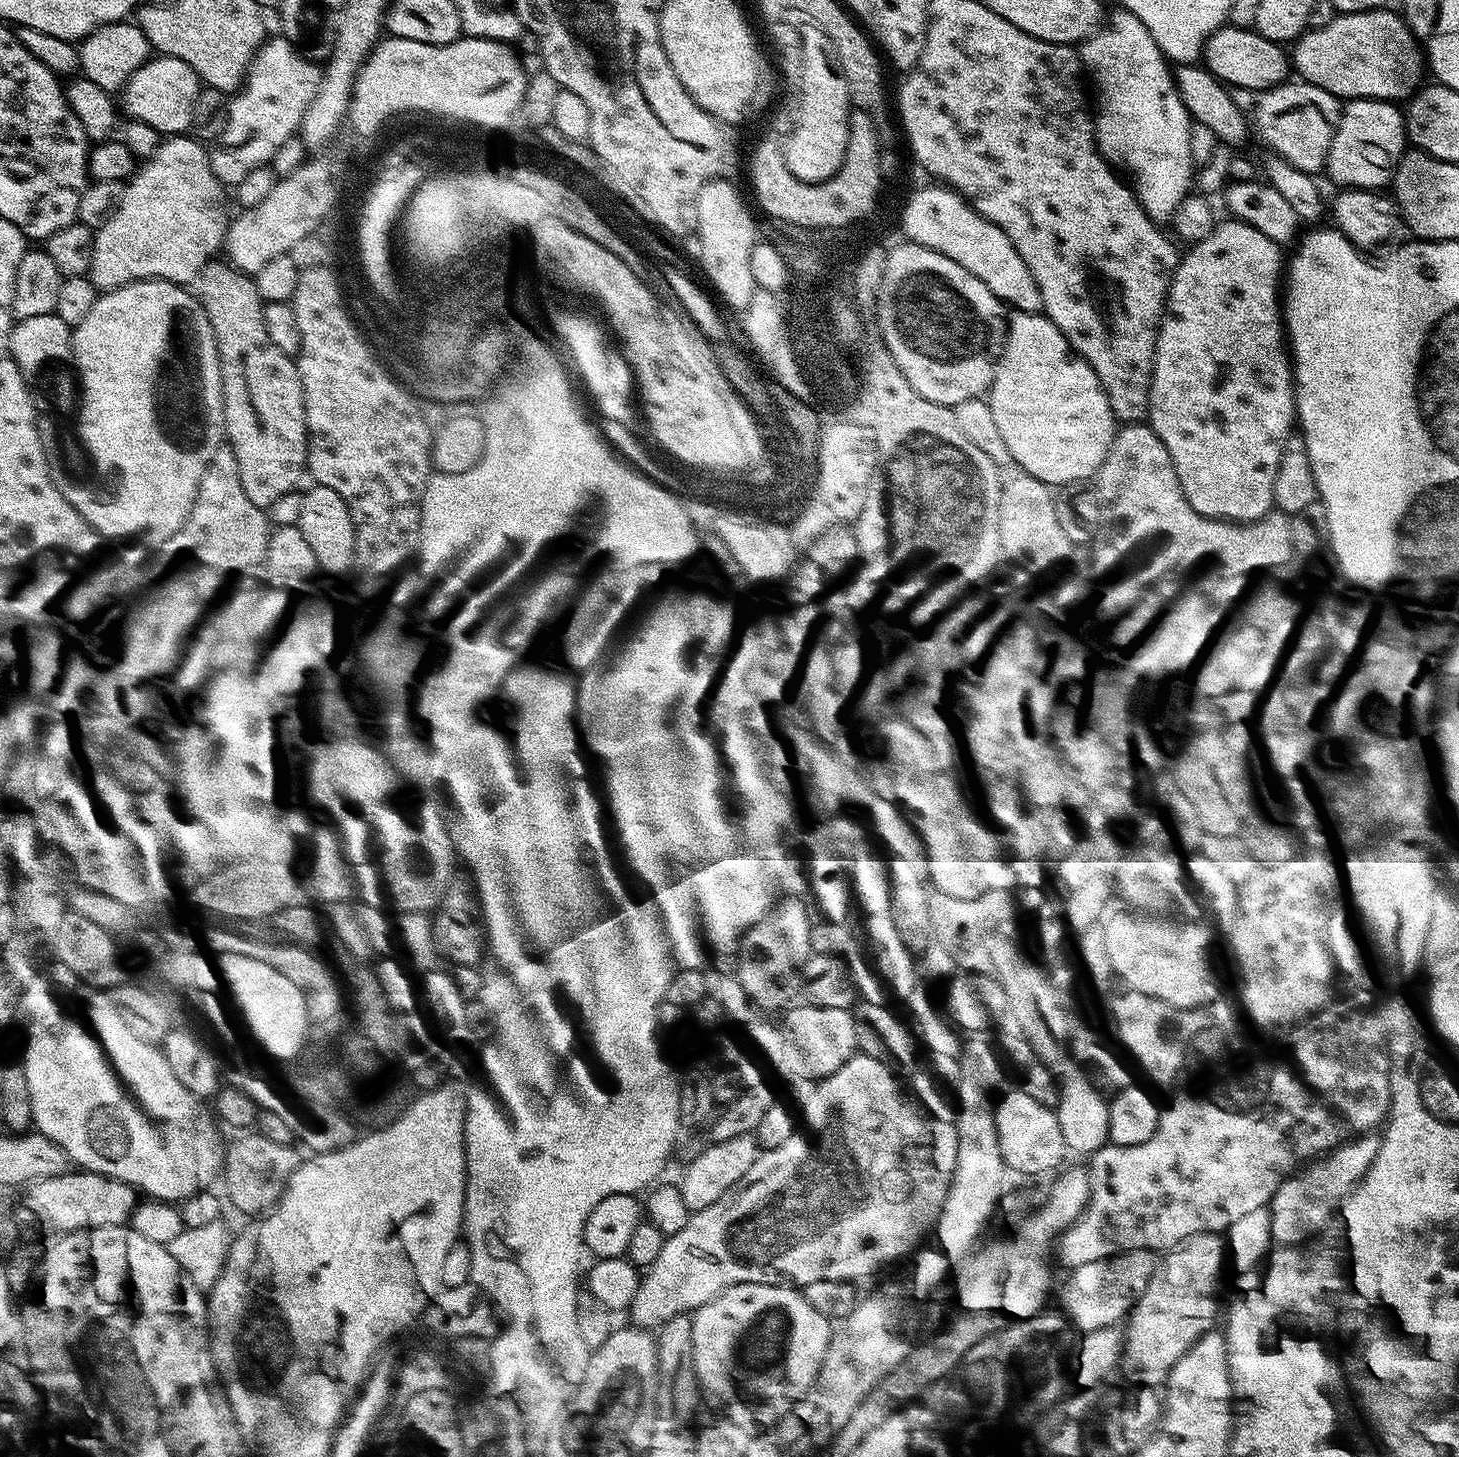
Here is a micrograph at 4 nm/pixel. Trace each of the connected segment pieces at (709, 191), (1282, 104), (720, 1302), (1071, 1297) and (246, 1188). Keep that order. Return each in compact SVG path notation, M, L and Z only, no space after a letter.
M713 178L698 194L696 233L703 245L700 267L722 294L723 300L738 312L744 311L757 290L750 270L750 254L758 243L758 224L753 220L737 190L726 180Z
M1292 83L1277 84L1259 93L1254 105L1254 128L1260 131L1261 138L1268 143L1267 147L1286 158L1290 166L1298 166L1298 170L1303 172L1320 174L1325 171L1330 142L1340 125L1342 104L1337 97L1318 86Z
M739 1284L730 1286L710 1302L691 1313L692 1357L696 1383L705 1397L713 1396L721 1404L723 1415L742 1426L749 1434L772 1427L810 1390L826 1346L832 1337L833 1325L810 1302L799 1287L783 1284Z
M1143 1248L1121 1252L1119 1256L1107 1256L1098 1262L1086 1262L1086 1266L1078 1266L1067 1273L1068 1281L1060 1292L1059 1311L1067 1316L1068 1323L1077 1333L1083 1334L1090 1330L1098 1330L1102 1326L1120 1324L1136 1305L1136 1300L1142 1298L1146 1286L1150 1286L1150 1278L1154 1278L1154 1270L1158 1263L1157 1253Z
M240 1134L232 1145L222 1152L223 1195L240 1212L245 1212L248 1218L256 1218L273 1208L279 1202L284 1192L290 1174L300 1165L301 1153L295 1152L292 1144L270 1142L270 1138L259 1134Z

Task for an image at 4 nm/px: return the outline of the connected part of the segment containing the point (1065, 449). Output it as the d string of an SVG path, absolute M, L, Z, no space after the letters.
M1021 312L1013 315L1013 317L1008 320L1008 330L1004 338L1004 350L1001 352L999 360L996 361L996 373L992 379L992 387L986 396L990 410L994 414L994 422L1006 442L1008 455L1013 461L1016 459L1016 464L1020 467L1017 469L1021 473L1038 478L1049 486L1063 486L1091 481L1096 473L1100 471L1102 462L1106 458L1106 454L1112 445L1112 440L1118 431L1118 421L1110 410L1110 402L1102 390L1102 382L1098 382L1098 374L1094 374L1091 366L1069 346L1068 340L1060 333L1058 326L1054 326L1054 322L1048 319L1047 316L1031 312Z

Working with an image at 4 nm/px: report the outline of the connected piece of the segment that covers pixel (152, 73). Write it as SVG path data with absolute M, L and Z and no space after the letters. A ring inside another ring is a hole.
M157 55L149 58L124 83L118 104L127 119L146 122L146 126L154 126L154 130L162 134L184 134L192 127L194 98L198 98L201 87L200 77L193 68L186 66L186 62L173 56Z

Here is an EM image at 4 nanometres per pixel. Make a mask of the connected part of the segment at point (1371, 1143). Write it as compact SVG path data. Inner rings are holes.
M1365 1134L1349 1140L1331 1152L1303 1165L1285 1178L1268 1205L1273 1241L1280 1246L1304 1246L1317 1235L1316 1231L1337 1215L1338 1209L1370 1170L1380 1149L1380 1136Z

